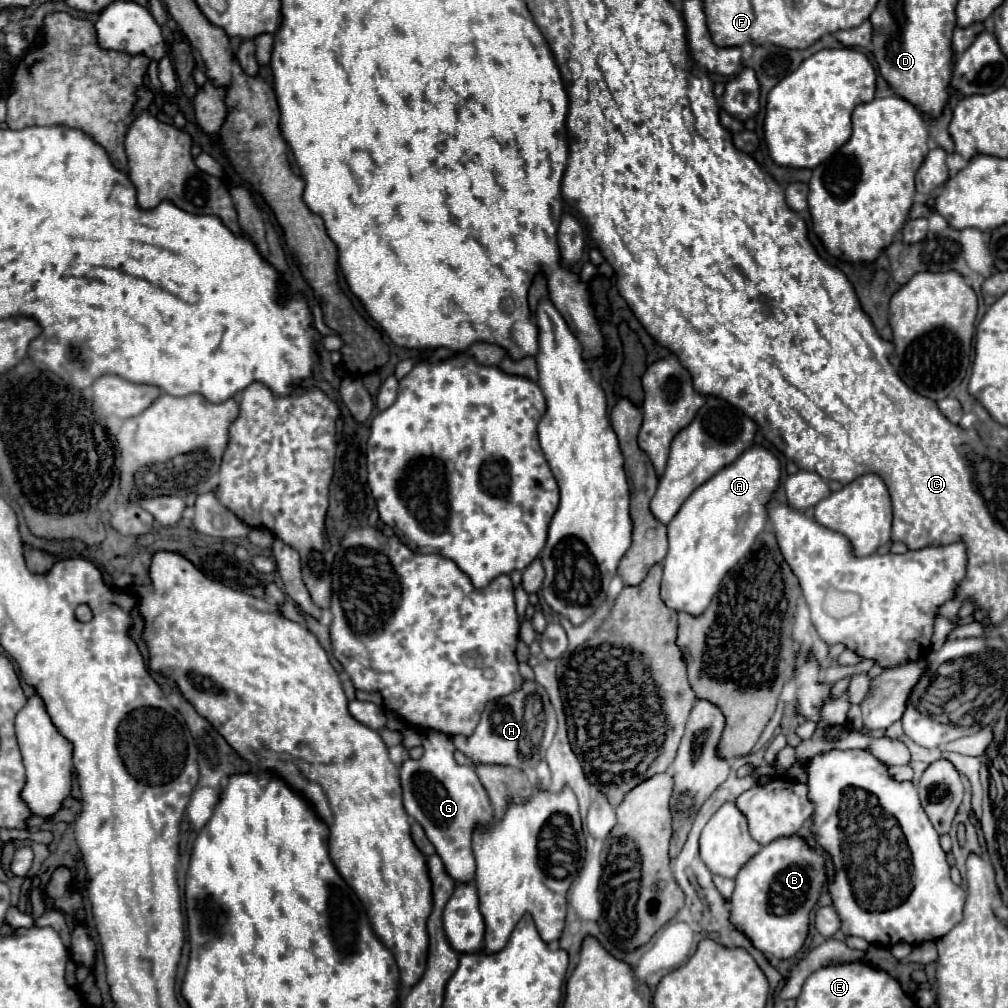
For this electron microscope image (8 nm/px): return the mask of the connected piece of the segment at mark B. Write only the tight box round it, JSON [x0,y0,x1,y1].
[729,835,827,959]

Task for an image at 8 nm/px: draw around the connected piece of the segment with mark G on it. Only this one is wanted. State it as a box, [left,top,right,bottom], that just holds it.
[401,731,493,883]

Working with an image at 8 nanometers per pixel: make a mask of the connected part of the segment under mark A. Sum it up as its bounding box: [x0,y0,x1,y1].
[661,445,781,615]

